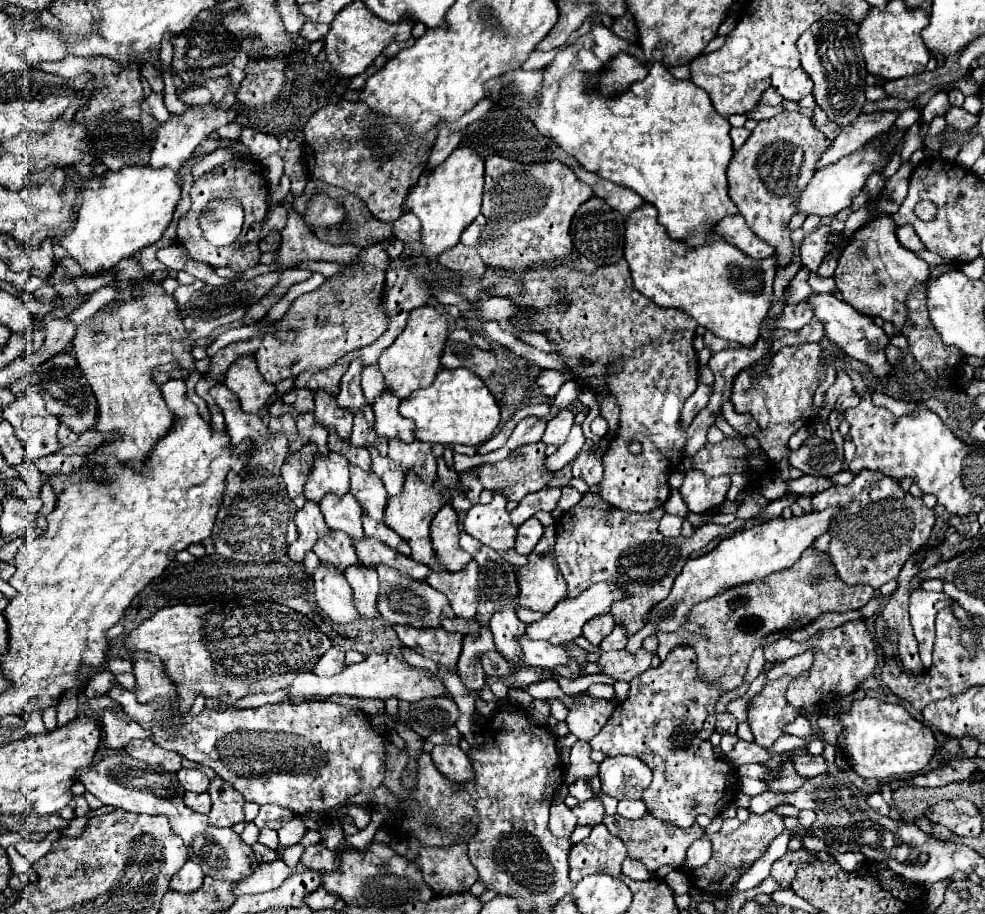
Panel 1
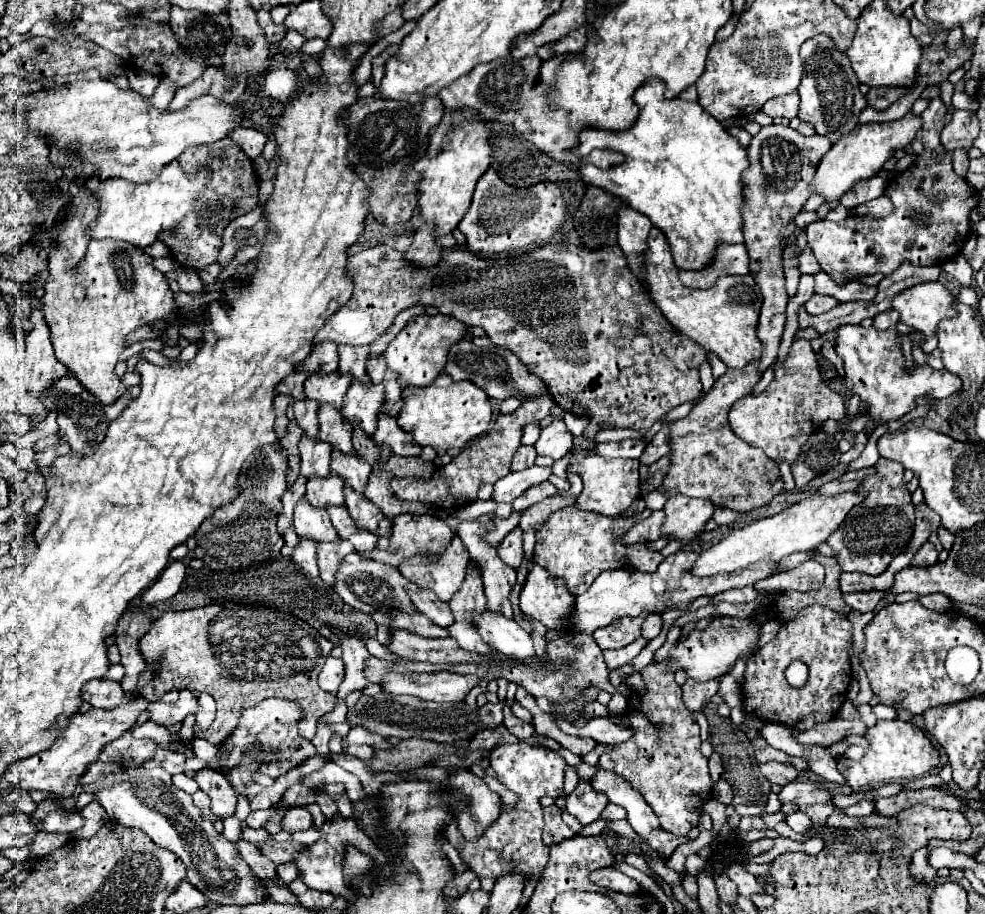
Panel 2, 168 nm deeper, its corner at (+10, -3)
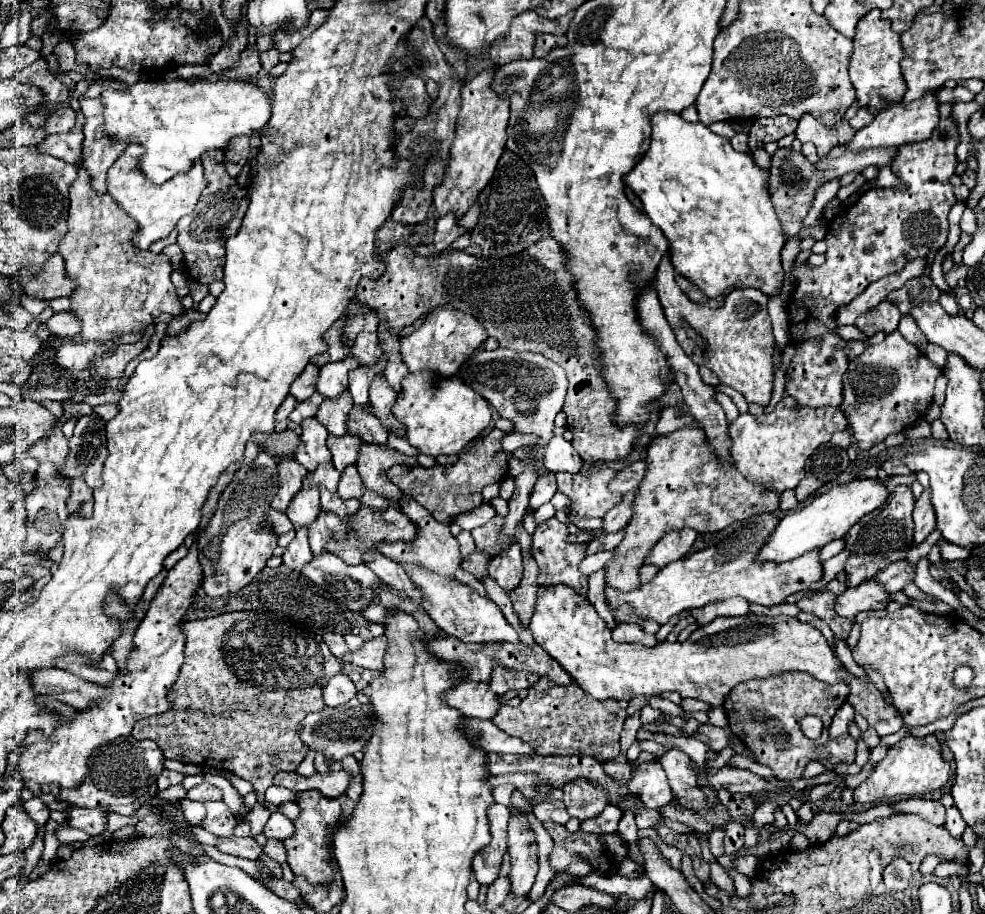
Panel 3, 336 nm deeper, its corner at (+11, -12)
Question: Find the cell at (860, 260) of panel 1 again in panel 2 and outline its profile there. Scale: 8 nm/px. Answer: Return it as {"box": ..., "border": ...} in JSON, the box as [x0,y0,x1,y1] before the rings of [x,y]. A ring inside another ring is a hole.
{"box":[893,283,955,353],"border":[[[921,283],[915,285],[903,293],[899,293],[893,299],[893,309],[901,313],[901,321],[915,327],[917,331],[923,331],[925,335],[925,343],[923,343],[923,351],[931,353],[937,345],[937,325],[947,319],[947,317],[955,317],[955,295],[951,295],[951,291],[941,285],[941,283]]]}

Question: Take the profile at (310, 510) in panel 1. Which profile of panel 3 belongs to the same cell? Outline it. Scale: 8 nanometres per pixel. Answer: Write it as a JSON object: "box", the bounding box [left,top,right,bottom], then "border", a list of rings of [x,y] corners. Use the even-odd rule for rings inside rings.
{"box":[274,460,308,512],"border":[[[284,460],[278,466],[280,472],[280,490],[278,490],[278,500],[274,500],[274,510],[278,512],[286,512],[286,508],[290,506],[292,498],[300,492],[302,488],[302,480],[306,478],[308,470],[302,470],[302,466],[298,466],[298,462],[292,460]]]}

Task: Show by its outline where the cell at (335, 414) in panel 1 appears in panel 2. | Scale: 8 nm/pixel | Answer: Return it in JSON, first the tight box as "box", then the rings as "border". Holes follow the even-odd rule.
{"box":[305,373,351,409],"border":[[[311,373],[305,381],[305,393],[317,403],[331,403],[341,409],[349,385],[351,377],[347,377],[347,373]]]}

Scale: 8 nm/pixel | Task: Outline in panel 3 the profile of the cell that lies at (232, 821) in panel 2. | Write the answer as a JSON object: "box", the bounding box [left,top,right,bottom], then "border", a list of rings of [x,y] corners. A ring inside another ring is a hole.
{"box":[204,774,243,816],"border":[[[205,774],[204,780],[209,782],[216,787],[219,787],[222,792],[222,800],[229,807],[234,816],[237,816],[238,810],[243,803],[243,797],[239,792],[231,785],[231,783],[224,777],[212,776]]]}

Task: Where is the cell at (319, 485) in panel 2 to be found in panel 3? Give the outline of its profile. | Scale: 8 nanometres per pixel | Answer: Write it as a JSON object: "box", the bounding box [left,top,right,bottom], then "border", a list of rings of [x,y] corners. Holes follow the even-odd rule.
{"box":[304,462,340,494],"border":[[[328,462],[328,464],[318,466],[318,470],[314,470],[314,474],[308,474],[308,476],[306,476],[304,488],[322,488],[322,486],[324,486],[328,492],[336,494],[336,490],[338,490],[338,480],[340,480],[338,470],[334,470],[334,464]]]}

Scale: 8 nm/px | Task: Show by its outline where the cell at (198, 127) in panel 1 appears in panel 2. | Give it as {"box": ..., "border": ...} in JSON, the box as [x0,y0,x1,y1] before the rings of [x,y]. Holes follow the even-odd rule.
{"box":[169,67,247,111],"border":[[[207,67],[201,77],[197,77],[191,85],[185,85],[177,91],[169,109],[171,111],[183,109],[189,101],[193,101],[203,93],[213,93],[223,101],[237,103],[245,87],[247,87],[247,77],[227,77],[227,73],[223,73],[223,67]]]}

